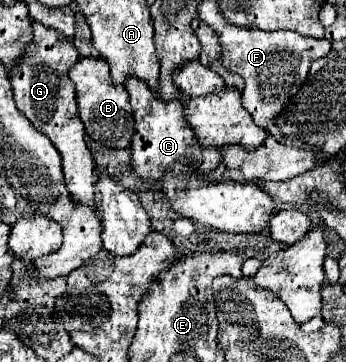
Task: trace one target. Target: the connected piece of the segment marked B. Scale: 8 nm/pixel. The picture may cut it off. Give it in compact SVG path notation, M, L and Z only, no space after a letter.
M81 58L69 70L69 78L75 84L77 92L79 118L83 120L85 132L91 136L91 140L107 148L129 148L135 132L133 110L129 106L127 90L123 86L115 86L109 80L109 64L101 58Z

